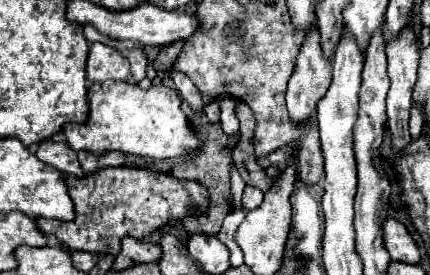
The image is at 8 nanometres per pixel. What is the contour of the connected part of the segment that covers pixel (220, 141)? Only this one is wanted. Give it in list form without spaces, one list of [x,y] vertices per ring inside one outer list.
[[[185,100],[181,104],[181,108],[183,108],[183,112],[187,112],[189,120],[197,128],[197,132],[201,134],[201,138],[205,140],[205,144],[203,144],[199,156],[195,158],[195,164],[193,164],[193,160],[187,160],[181,166],[177,166],[173,170],[173,174],[177,178],[189,178],[189,180],[195,180],[195,182],[203,184],[209,190],[209,196],[211,196],[211,204],[209,204],[209,210],[205,214],[201,214],[201,216],[189,216],[181,224],[191,234],[213,234],[215,236],[219,232],[221,224],[223,224],[223,218],[233,210],[233,196],[231,196],[231,164],[233,164],[233,160],[231,160],[231,152],[233,152],[233,148],[239,142],[239,132],[233,134],[233,136],[225,134],[221,130],[219,122],[209,122],[209,118],[205,116],[205,112],[193,112],[191,106]]]

